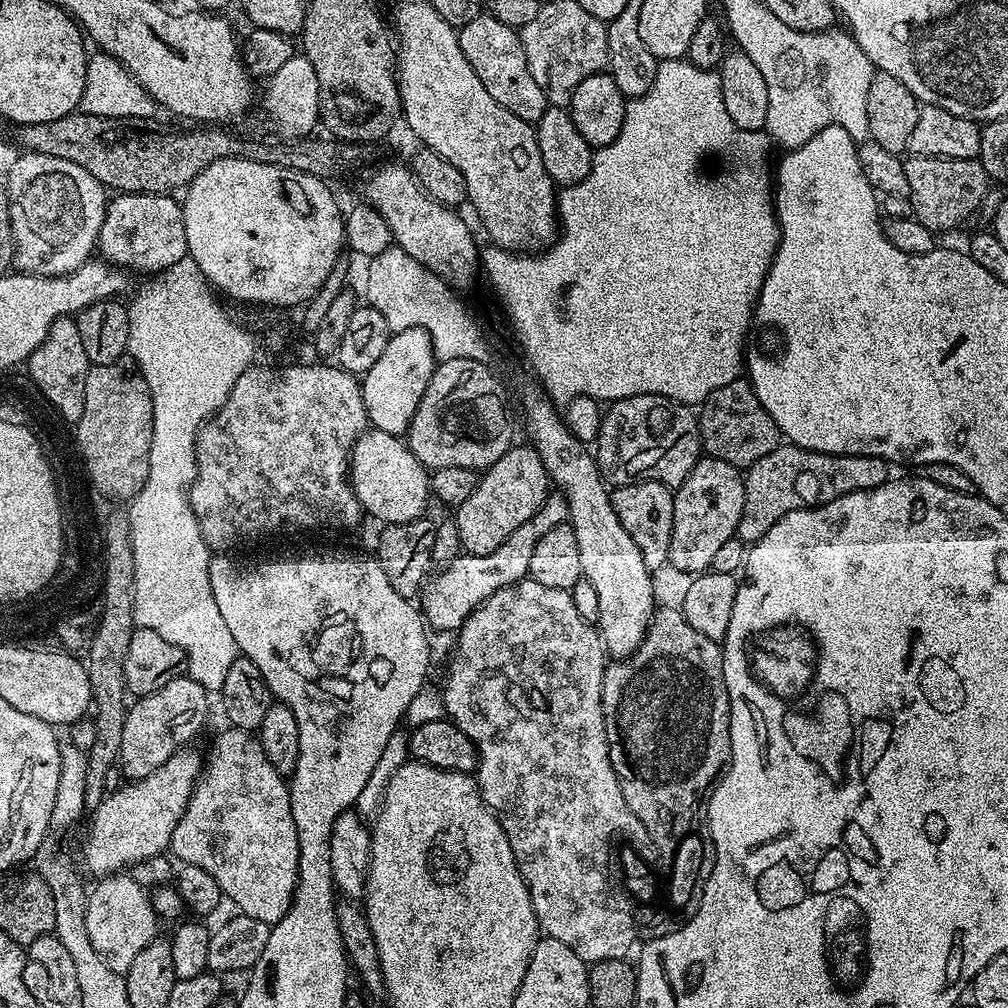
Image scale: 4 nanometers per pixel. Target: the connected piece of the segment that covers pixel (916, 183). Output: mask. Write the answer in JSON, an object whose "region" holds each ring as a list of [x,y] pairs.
{"region":[[[909,155],[904,160],[904,169],[912,216],[937,234],[966,223],[979,210],[990,185],[988,171],[980,165],[979,159],[947,160],[944,156]]]}

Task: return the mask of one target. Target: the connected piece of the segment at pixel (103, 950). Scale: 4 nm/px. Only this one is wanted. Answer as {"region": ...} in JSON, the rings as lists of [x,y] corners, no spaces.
{"region":[[[128,874],[106,876],[97,884],[100,885],[88,893],[86,934],[90,938],[90,946],[94,946],[106,966],[123,974],[128,971],[135,956],[141,950],[146,950],[152,940],[157,939],[158,918],[152,909],[149,893]]]}

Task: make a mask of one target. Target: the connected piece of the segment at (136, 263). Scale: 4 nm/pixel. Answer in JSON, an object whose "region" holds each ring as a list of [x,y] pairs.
{"region":[[[125,192],[109,199],[100,227],[98,252],[117,268],[159,274],[188,256],[186,226],[181,201],[172,194]]]}

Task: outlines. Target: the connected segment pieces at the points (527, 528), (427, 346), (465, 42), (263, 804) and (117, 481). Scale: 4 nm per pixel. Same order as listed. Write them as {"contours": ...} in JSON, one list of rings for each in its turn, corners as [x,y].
{"contours":[[[[549,491],[548,497],[542,502],[542,506],[538,506],[536,513],[526,522],[522,522],[522,526],[518,526],[518,530],[514,530],[514,534],[510,534],[510,538],[506,538],[506,542],[502,542],[498,550],[481,556],[458,555],[443,565],[437,576],[429,575],[418,596],[418,604],[427,627],[432,630],[437,628],[440,632],[448,632],[451,628],[452,631],[459,630],[469,614],[482,602],[486,602],[490,594],[525,579],[528,576],[530,558],[538,542],[542,542],[542,538],[546,538],[546,534],[550,534],[554,526],[565,523],[567,518],[568,503],[563,492]]],[[[425,328],[392,332],[378,362],[374,362],[374,366],[370,366],[370,370],[362,376],[360,389],[369,425],[391,436],[403,437],[414,418],[414,410],[418,410],[418,402],[422,402],[422,394],[437,363],[430,334]]],[[[482,14],[474,18],[474,22],[466,22],[458,35],[466,62],[470,62],[474,74],[482,78],[482,86],[486,86],[490,98],[494,98],[498,106],[506,106],[506,110],[518,118],[529,122],[540,120],[550,105],[542,86],[534,82],[530,66],[526,66],[526,50],[520,41],[519,31],[499,21],[494,15]]],[[[227,727],[212,742],[210,756],[205,759],[200,779],[197,780],[195,787],[192,789],[191,797],[188,799],[186,810],[182,818],[179,819],[178,825],[174,828],[174,834],[171,836],[169,849],[175,859],[181,859],[180,862],[199,866],[218,883],[221,895],[228,901],[234,902],[239,908],[239,913],[256,920],[260,920],[268,925],[274,925],[280,921],[286,914],[291,904],[292,895],[296,890],[296,878],[298,872],[298,834],[297,827],[294,826],[294,816],[290,809],[289,785],[274,770],[273,764],[266,758],[265,750],[262,749],[260,739],[251,732],[246,732],[241,728]]],[[[117,362],[115,364],[94,364],[89,367],[88,373],[86,374],[86,406],[82,410],[82,418],[74,425],[74,432],[76,432],[76,444],[80,447],[78,456],[88,460],[89,468],[91,468],[95,482],[100,488],[115,496],[128,496],[129,493],[137,496],[137,494],[140,493],[148,477],[148,467],[150,466],[150,446],[152,445],[152,399],[150,398],[150,390],[146,386],[144,377],[140,375],[135,367],[129,366],[129,368],[127,368],[124,362]]]]}

